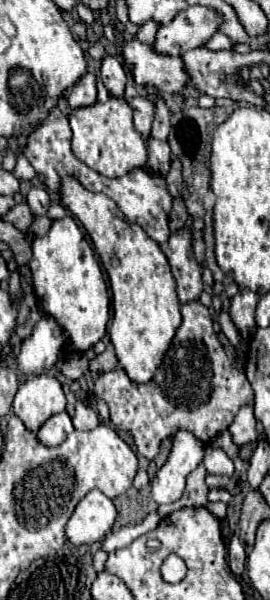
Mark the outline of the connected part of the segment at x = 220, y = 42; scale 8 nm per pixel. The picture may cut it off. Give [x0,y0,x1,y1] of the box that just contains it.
[205,32,233,50]

